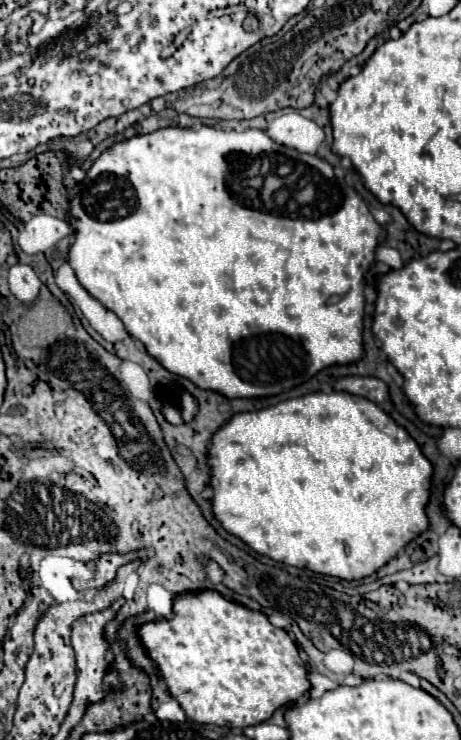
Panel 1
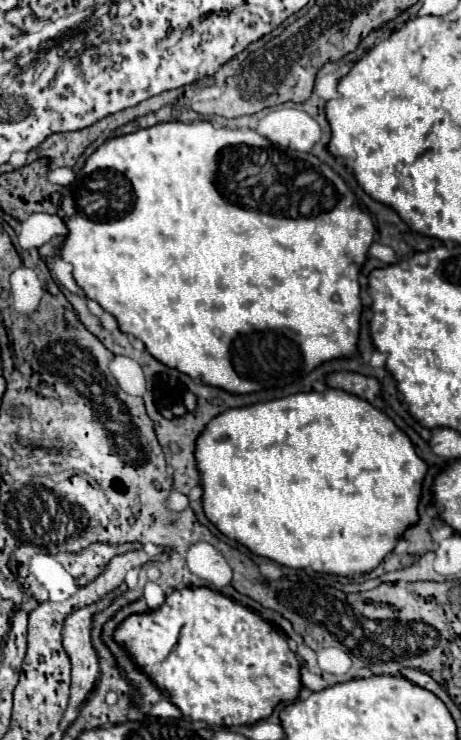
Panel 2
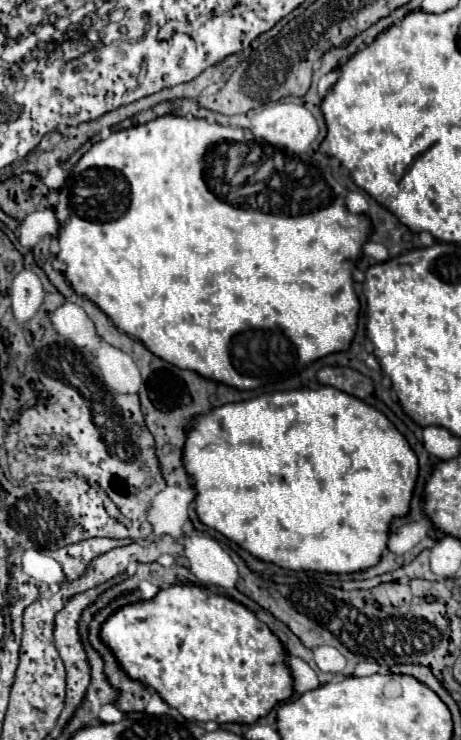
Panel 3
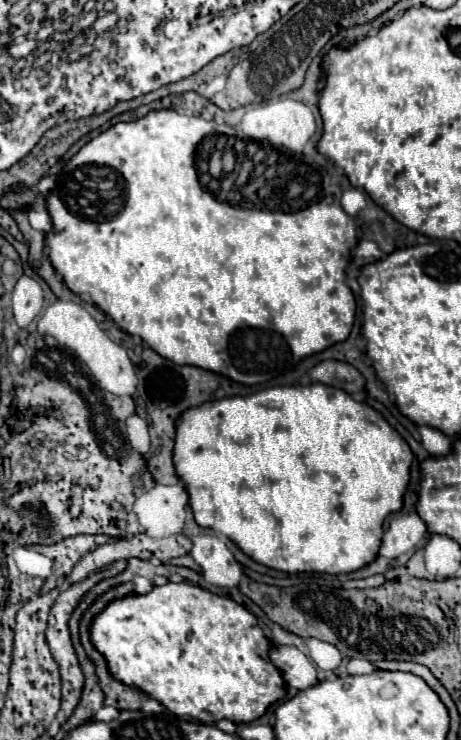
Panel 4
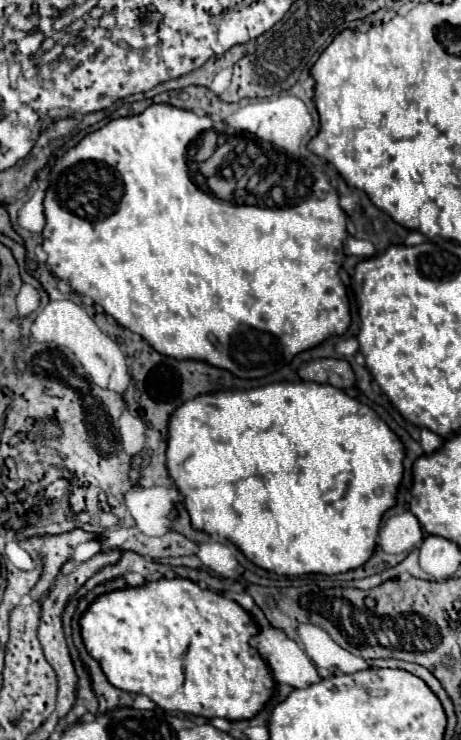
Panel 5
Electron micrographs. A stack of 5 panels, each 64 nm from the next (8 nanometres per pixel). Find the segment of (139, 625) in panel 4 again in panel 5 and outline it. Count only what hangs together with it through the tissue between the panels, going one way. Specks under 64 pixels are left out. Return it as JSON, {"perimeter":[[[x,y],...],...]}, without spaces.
{"perimeter":[[[160,578],[142,586],[126,586],[100,594],[80,616],[80,632],[88,654],[98,660],[108,682],[130,694],[144,694],[156,706],[170,712],[184,712],[204,718],[250,720],[274,692],[268,664],[248,640],[258,632],[250,614],[234,600],[200,588],[184,578]]]}

